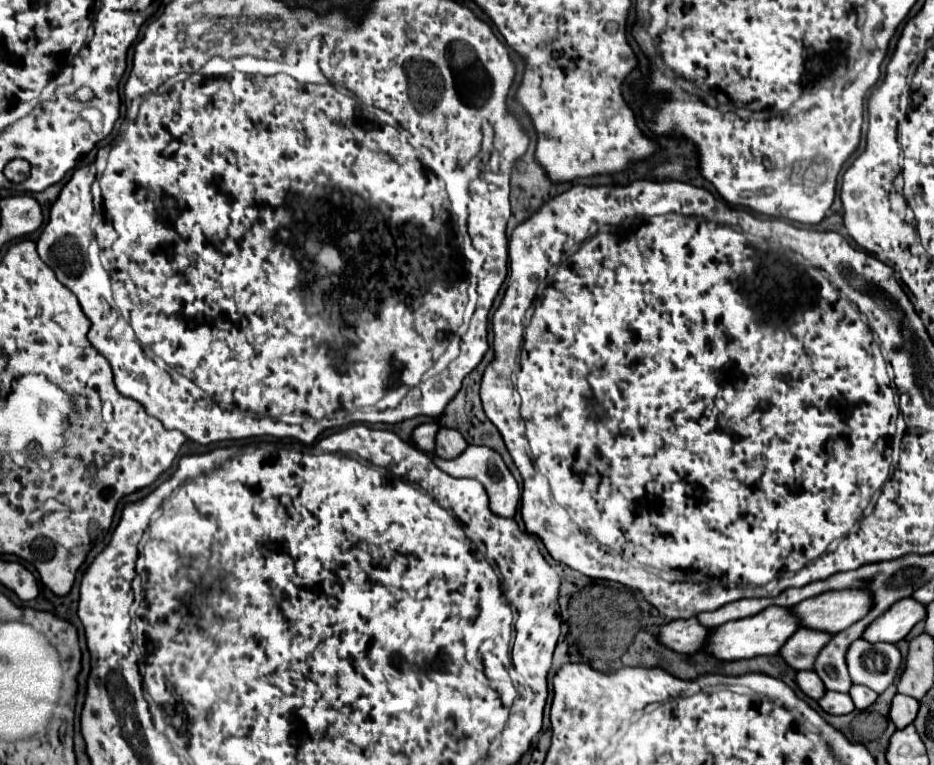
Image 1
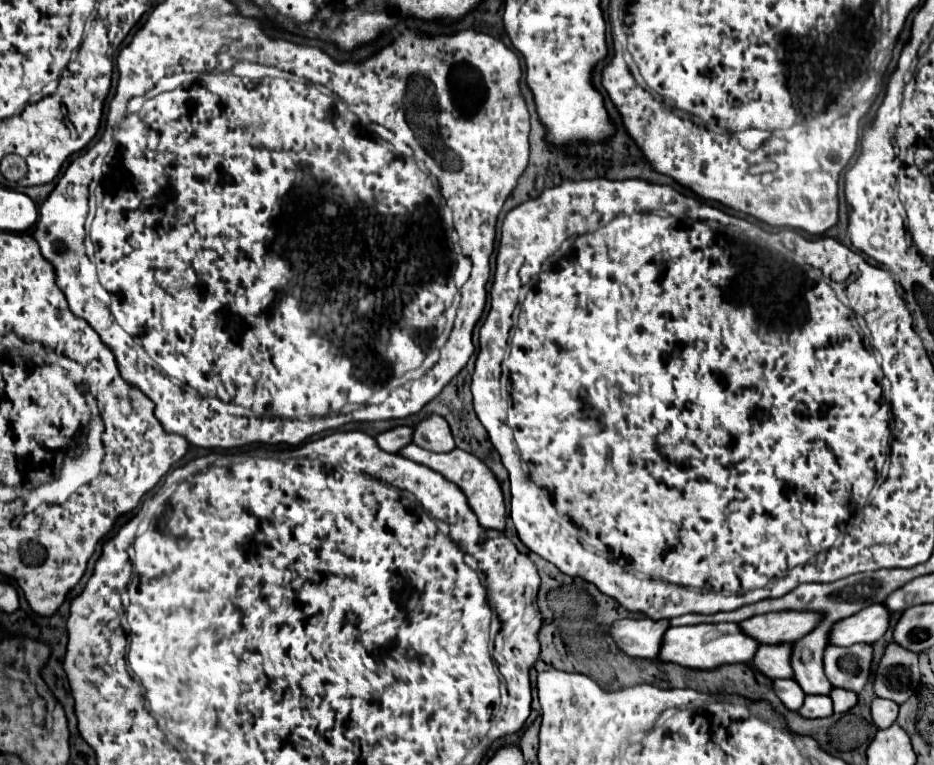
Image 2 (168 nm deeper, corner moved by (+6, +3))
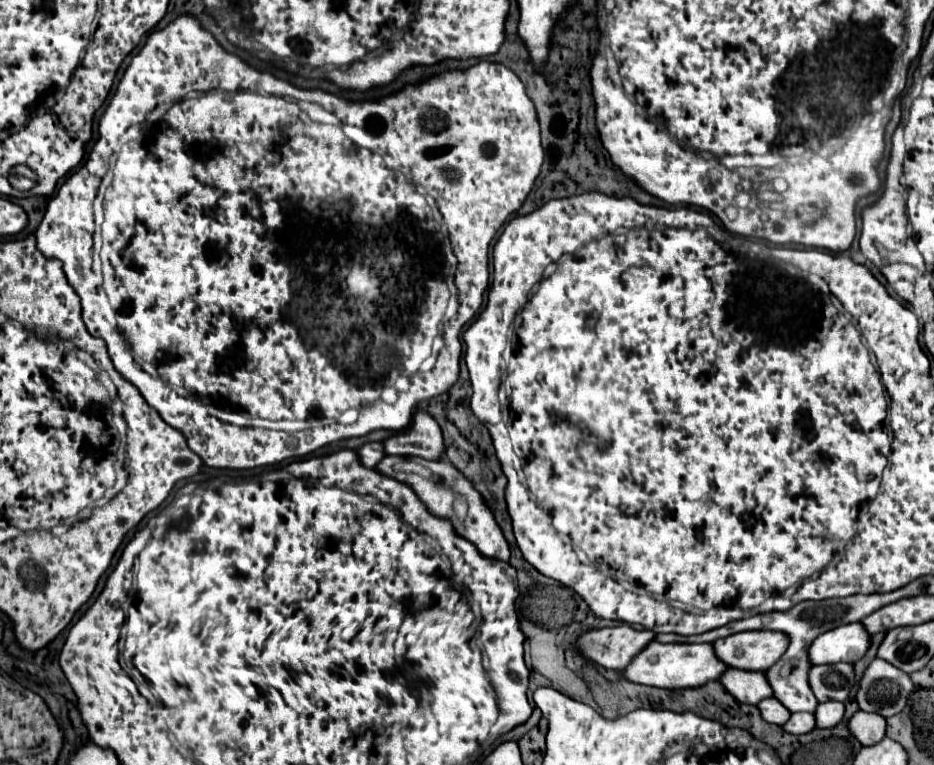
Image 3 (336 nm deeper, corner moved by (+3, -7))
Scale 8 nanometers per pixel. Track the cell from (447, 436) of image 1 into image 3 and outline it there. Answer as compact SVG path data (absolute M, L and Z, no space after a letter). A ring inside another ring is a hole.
M422 410L414 414L414 422L408 432L384 440L384 450L386 454L420 456L426 460L442 460L446 454L438 422L428 412Z

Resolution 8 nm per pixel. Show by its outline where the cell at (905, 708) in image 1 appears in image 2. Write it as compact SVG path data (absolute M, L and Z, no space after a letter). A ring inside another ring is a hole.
M875 698L871 702L871 720L877 728L887 728L895 722L895 714L899 712L899 706L891 700L883 700L883 698Z

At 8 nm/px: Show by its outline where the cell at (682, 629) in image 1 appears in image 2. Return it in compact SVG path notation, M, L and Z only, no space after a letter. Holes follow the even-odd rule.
M639 618L639 620L615 620L607 634L613 638L615 646L631 656L631 658L657 658L661 638L669 628L669 620L651 620L651 618Z

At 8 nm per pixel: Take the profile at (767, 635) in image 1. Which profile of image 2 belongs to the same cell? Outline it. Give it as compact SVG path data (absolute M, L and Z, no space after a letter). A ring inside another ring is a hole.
M697 624L697 626L679 626L669 628L663 634L661 650L657 660L673 662L683 668L693 670L713 670L723 664L745 664L753 658L755 650L759 648L757 642L751 642L737 624Z

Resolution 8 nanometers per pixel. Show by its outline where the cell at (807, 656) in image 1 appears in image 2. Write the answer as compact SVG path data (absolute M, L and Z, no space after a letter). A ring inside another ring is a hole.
M779 644L779 646L759 646L753 660L747 662L747 666L767 676L769 680L777 678L791 678L791 644Z

